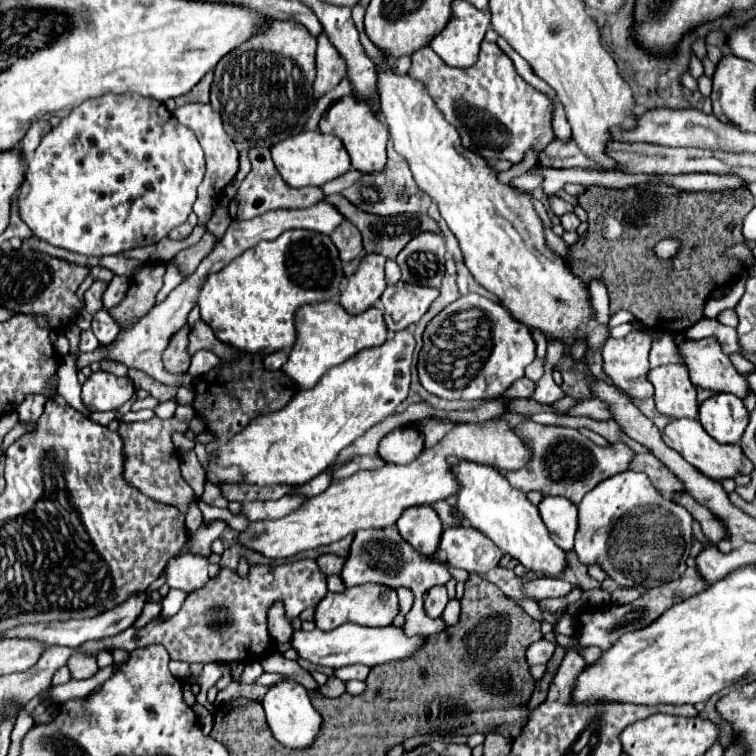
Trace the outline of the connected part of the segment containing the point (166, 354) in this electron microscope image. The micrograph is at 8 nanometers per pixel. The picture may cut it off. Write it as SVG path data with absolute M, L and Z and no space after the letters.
M181 327L181 331L177 331L177 335L173 335L173 339L169 341L169 347L163 351L163 365L169 373L185 373L189 367L191 357L185 351L187 333L189 333L189 327Z

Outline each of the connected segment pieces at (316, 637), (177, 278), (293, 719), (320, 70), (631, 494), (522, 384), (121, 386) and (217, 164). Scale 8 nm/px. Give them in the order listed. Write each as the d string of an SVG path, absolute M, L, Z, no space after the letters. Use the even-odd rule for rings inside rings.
M345 623L341 627L337 627L335 631L321 631L321 629L313 629L313 631L295 631L293 633L293 647L299 651L299 657L315 663L315 665L323 665L323 667L331 667L331 669L339 669L345 665L353 665L353 663L363 663L367 667L375 667L381 663L389 663L389 661L403 661L403 659L411 659L417 651L423 649L425 645L425 637L423 635L405 635L403 627L361 627L361 625L353 625L353 623Z
M169 263L167 273L165 273L165 285L163 285L163 289L157 293L157 303L161 303L181 281L183 281L183 277L179 275L177 267L173 267L173 263Z
M281 681L267 691L265 713L267 713L267 725L273 733L273 737L289 749L311 747L321 731L321 713L311 705L307 689L293 681ZM279 685L285 685L285 687L279 687Z
M325 35L317 37L317 79L315 79L315 99L323 97L345 77L345 61L339 57L337 49L329 43Z
M623 471L617 473L605 481L601 481L593 491L589 491L583 501L577 505L578 509L578 529L575 535L575 553L585 565L599 565L617 585L621 587L657 587L665 581L679 579L683 575L685 559L687 559L687 545L691 543L691 513L671 501L665 499L649 481L645 473L635 473L635 471ZM651 537L661 537L661 565L651 561Z
M523 377L523 379L519 379L515 385L507 389L498 399L525 399L525 397L529 397L533 393L533 389L535 389L535 383L531 379L527 379L527 377Z
M95 371L83 385L81 399L89 411L111 411L125 405L135 393L129 377L117 377L107 371Z
M187 103L187 105L181 105L175 109L175 115L177 119L187 125L189 129L193 129L193 133L197 135L203 151L205 151L205 161L207 161L207 173L205 173L205 179L203 183L199 185L199 197L193 205L193 211L197 213L199 217L199 223L207 223L209 217L211 217L211 201L215 201L223 187L235 177L237 169L239 169L239 153L237 153L237 147L235 143L229 139L229 135L225 133L223 129L223 123L221 123L221 117L217 115L217 111L211 109L211 105L203 105L203 103Z

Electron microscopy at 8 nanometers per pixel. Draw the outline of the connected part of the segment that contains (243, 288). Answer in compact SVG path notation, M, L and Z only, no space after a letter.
M289 229L273 241L261 241L253 249L247 249L235 257L227 267L209 275L199 291L201 319L213 329L215 337L227 345L233 345L249 353L275 353L291 347L297 339L293 315L301 305L315 301L331 301L341 293L341 281L345 279L343 265L333 241L317 231Z

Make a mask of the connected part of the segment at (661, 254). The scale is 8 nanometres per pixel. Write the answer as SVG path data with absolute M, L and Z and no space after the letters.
M665 237L665 239L661 239L659 243L655 243L653 253L655 253L659 259L673 259L673 257L679 253L679 241L677 241L675 237Z

